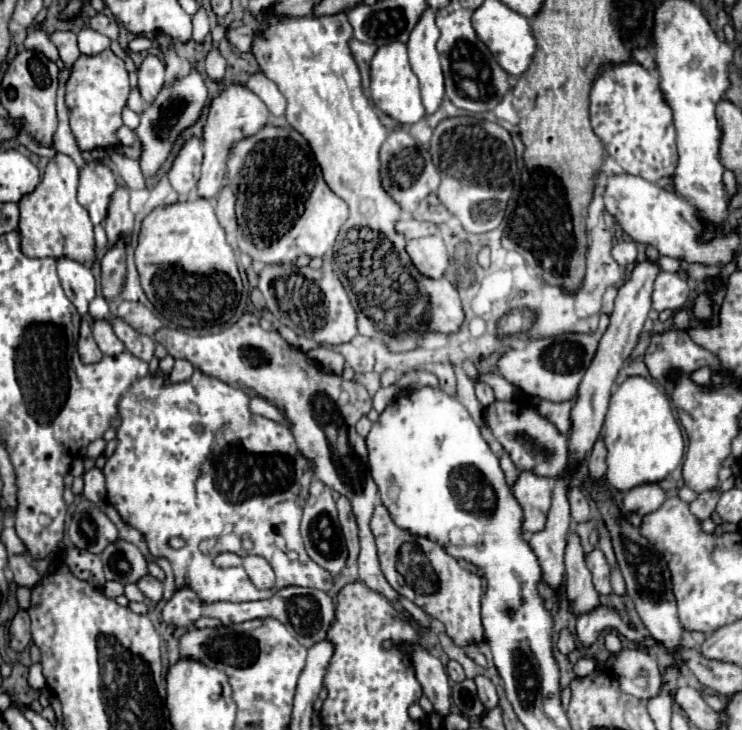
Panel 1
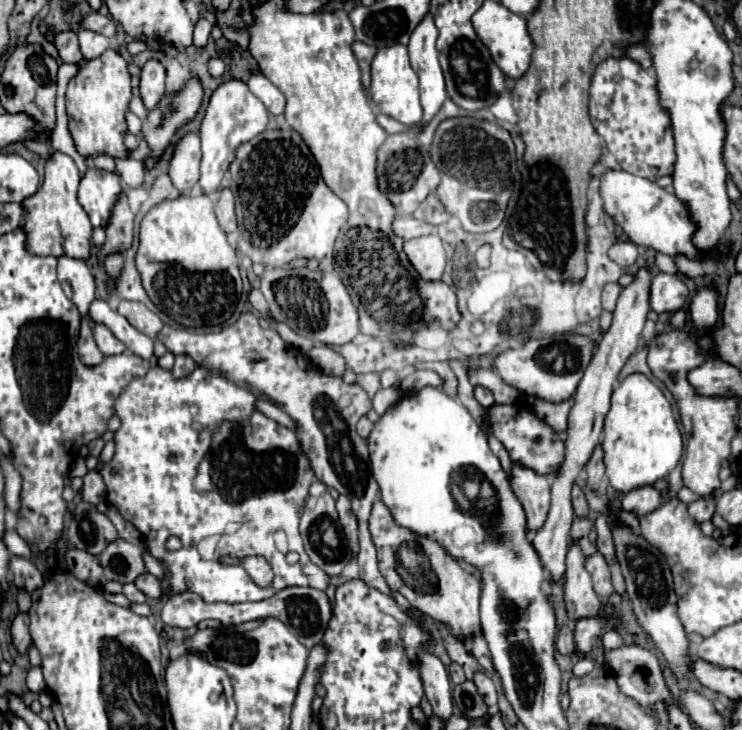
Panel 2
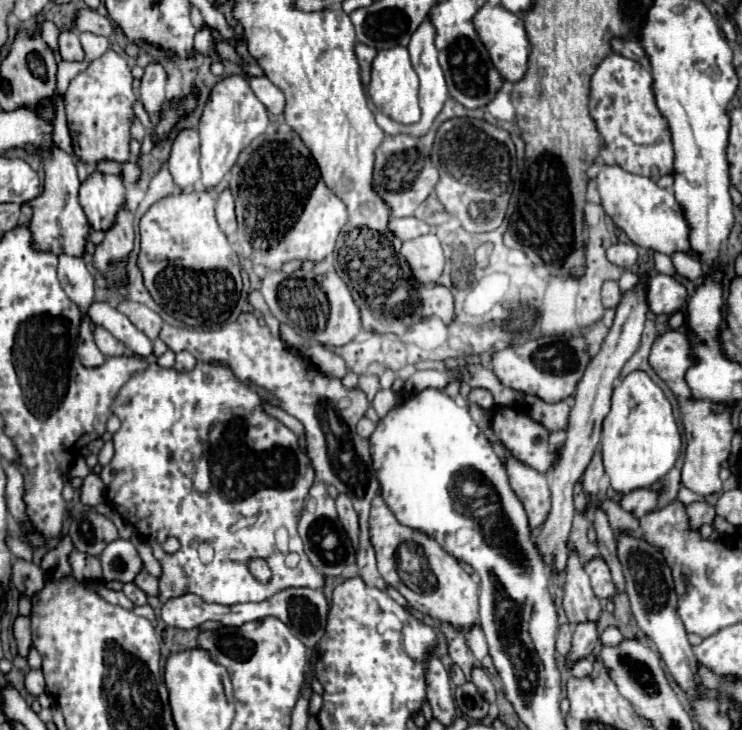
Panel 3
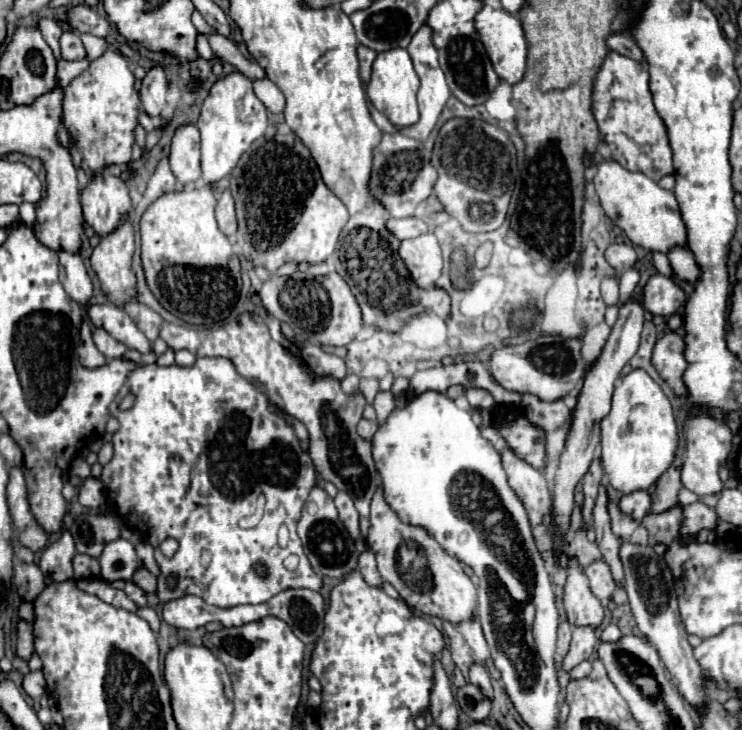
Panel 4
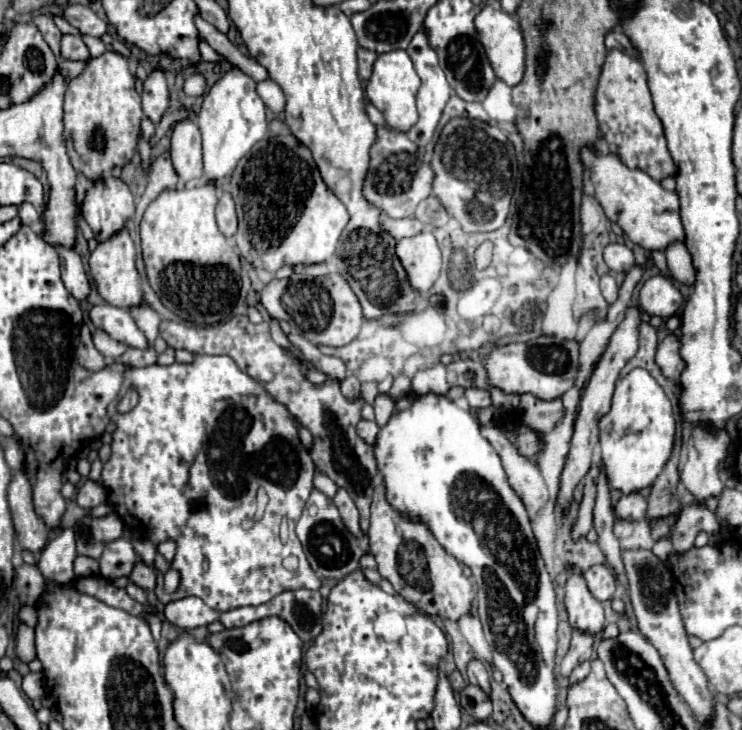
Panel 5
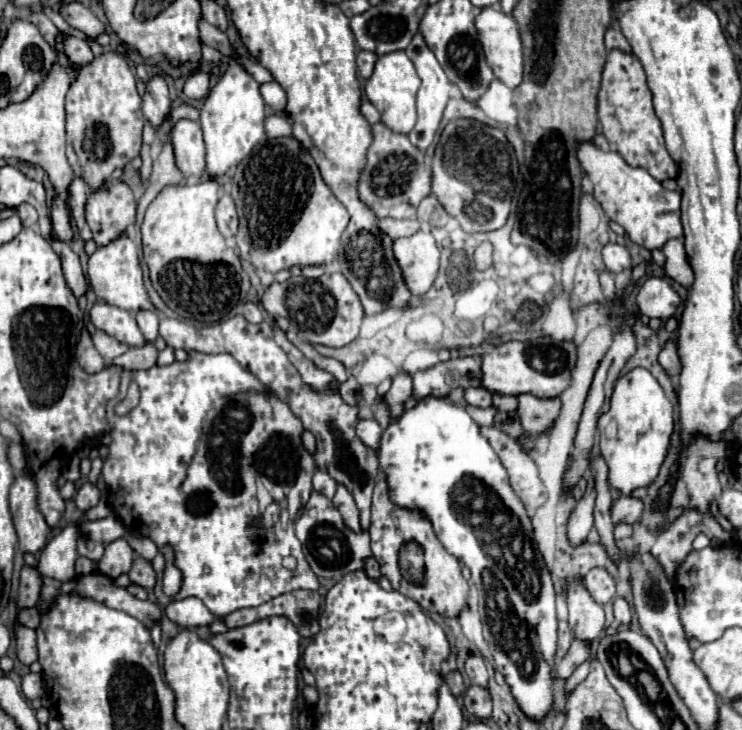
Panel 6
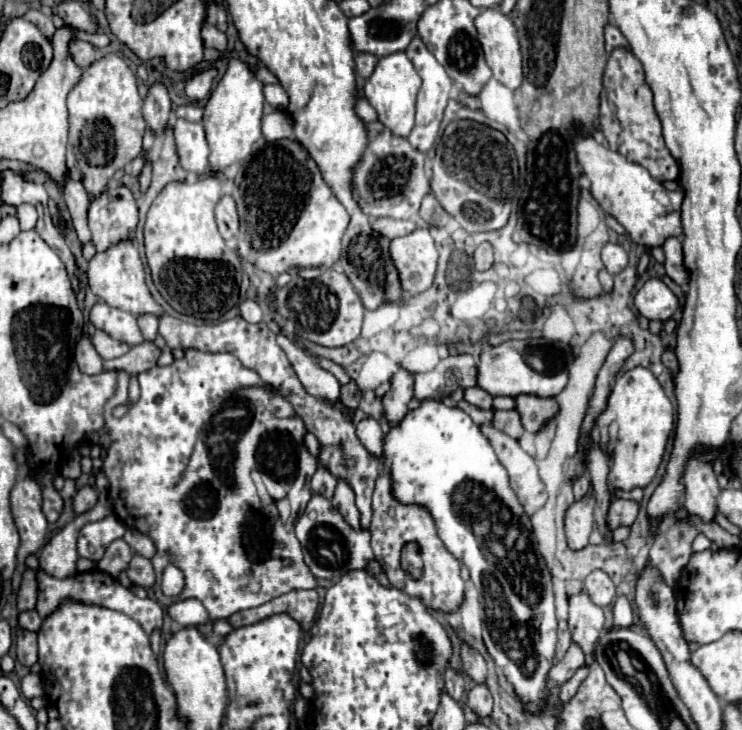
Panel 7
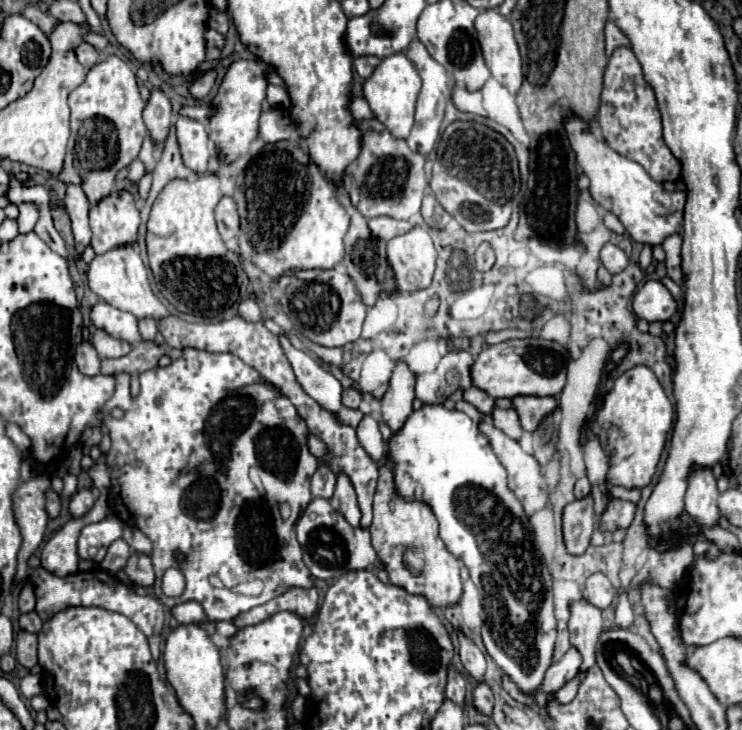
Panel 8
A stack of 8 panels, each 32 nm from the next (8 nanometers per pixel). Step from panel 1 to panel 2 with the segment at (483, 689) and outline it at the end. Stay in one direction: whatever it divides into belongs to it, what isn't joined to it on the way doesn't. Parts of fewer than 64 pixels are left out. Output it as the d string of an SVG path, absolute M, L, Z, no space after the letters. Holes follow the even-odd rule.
M478 672L478 674L474 676L474 684L478 686L478 692L480 692L480 696L484 698L486 706L488 706L488 708L496 706L498 698L496 698L496 688L494 688L494 682L492 682L490 678L486 678L486 674Z

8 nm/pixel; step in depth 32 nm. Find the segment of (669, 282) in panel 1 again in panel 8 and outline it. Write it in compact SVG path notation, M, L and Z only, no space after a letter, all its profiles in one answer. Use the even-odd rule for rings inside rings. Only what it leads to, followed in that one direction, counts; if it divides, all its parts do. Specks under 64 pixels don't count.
M648 280L636 294L634 294L634 312L638 318L648 322L666 322L676 312L676 300L672 298L670 290L658 282Z

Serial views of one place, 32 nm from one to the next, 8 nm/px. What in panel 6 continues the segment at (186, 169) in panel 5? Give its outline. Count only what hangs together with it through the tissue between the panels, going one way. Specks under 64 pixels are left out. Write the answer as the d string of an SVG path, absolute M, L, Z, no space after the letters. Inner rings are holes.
M178 120L172 128L172 146L178 170L186 178L200 178L204 174L204 140L200 124L192 120Z

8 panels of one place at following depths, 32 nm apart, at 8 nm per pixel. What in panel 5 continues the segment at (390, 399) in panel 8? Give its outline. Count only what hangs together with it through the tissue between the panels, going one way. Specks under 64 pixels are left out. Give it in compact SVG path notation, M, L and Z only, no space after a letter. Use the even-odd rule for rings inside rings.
M398 376L398 378L394 378L394 384L392 384L392 388L390 388L388 394L392 396L392 400L398 400L398 398L402 398L402 396L408 394L408 388L410 388L410 378Z

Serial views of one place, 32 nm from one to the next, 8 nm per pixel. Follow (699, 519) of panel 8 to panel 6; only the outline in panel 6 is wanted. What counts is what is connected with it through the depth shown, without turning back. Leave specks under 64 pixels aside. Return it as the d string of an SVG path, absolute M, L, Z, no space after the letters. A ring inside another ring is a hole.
M696 436L688 444L686 462L680 468L680 478L684 480L690 494L690 508L708 512L708 504L720 496L724 490L718 482L716 464L726 456L726 440L708 440Z

